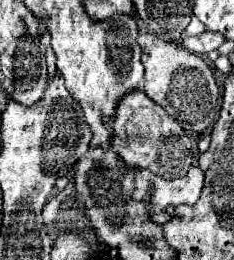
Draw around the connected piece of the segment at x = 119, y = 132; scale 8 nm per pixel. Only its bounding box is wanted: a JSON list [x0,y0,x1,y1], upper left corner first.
[110,91,194,179]

